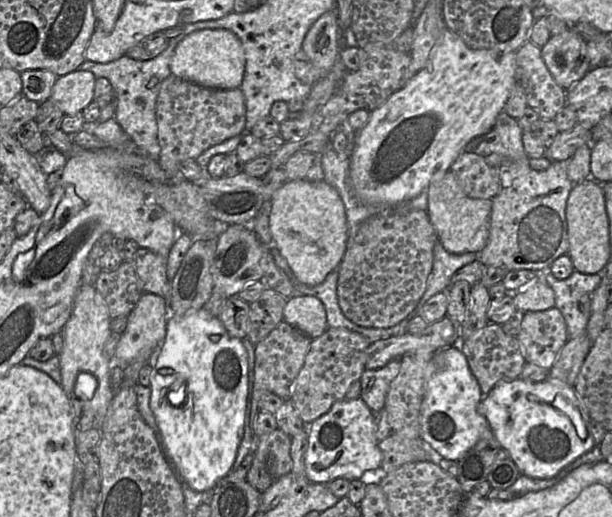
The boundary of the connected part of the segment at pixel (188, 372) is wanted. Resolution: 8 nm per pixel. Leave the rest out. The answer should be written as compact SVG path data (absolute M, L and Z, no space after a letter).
M204 308L183 316L175 316L172 312L166 323L166 336L160 349L152 354L150 365L153 367L150 377L150 408L154 414L156 423L163 441L163 453L173 466L178 478L188 484L195 491L203 492L215 488L218 483L228 475L235 461L237 451L244 436L245 415L248 395L248 353L242 339L232 337L218 318L207 312Z

